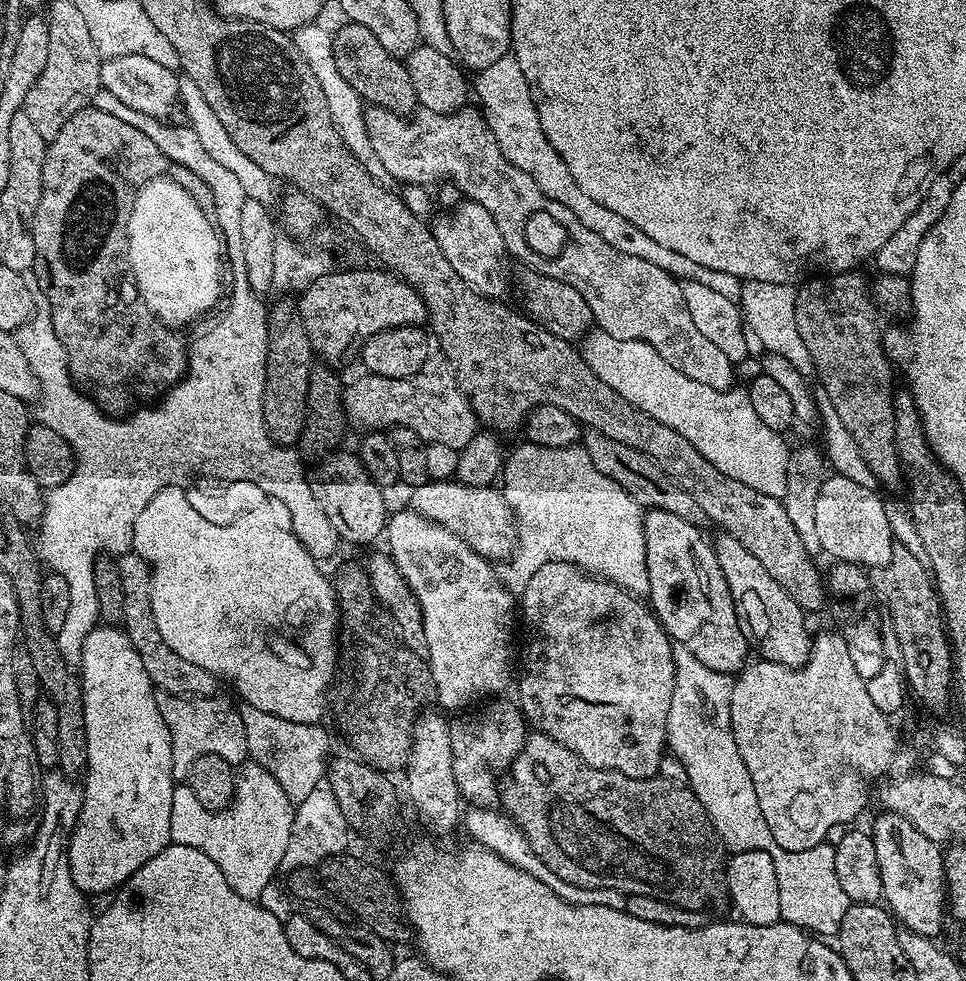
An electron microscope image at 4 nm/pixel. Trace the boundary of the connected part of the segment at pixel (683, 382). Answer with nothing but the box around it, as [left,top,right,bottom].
[582,331,789,498]

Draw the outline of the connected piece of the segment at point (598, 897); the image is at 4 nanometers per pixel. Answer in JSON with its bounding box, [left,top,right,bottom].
[462,807,628,909]

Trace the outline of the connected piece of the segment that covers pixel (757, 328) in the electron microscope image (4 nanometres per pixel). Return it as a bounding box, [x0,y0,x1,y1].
[738,280,814,378]

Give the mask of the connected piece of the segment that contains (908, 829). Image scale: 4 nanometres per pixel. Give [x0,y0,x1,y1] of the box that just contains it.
[870,810,946,938]

